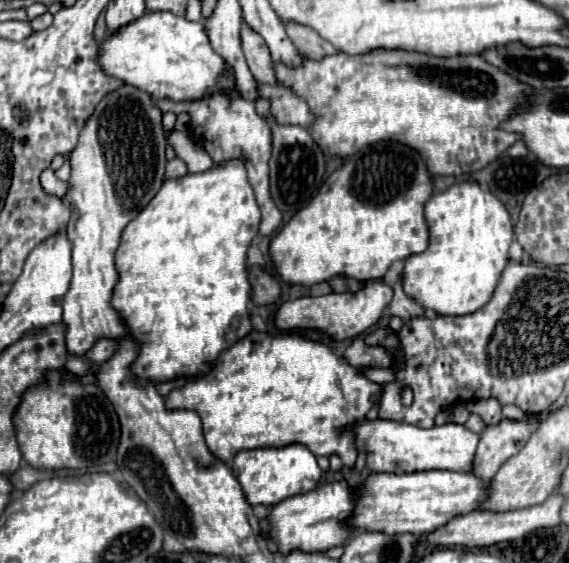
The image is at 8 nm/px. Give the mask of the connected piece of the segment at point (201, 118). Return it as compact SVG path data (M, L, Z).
M212 94L208 100L200 102L172 102L172 100L156 100L154 102L160 112L174 112L176 116L186 112L190 114L190 124L188 132L194 142L198 142L210 158L218 164L230 158L242 158L248 170L248 180L256 192L256 200L262 210L262 222L260 222L260 236L272 236L280 224L282 224L282 214L280 210L272 204L272 198L268 196L268 160L272 152L272 136L268 132L268 124L256 116L252 100L246 100L238 94L228 100L224 94Z

